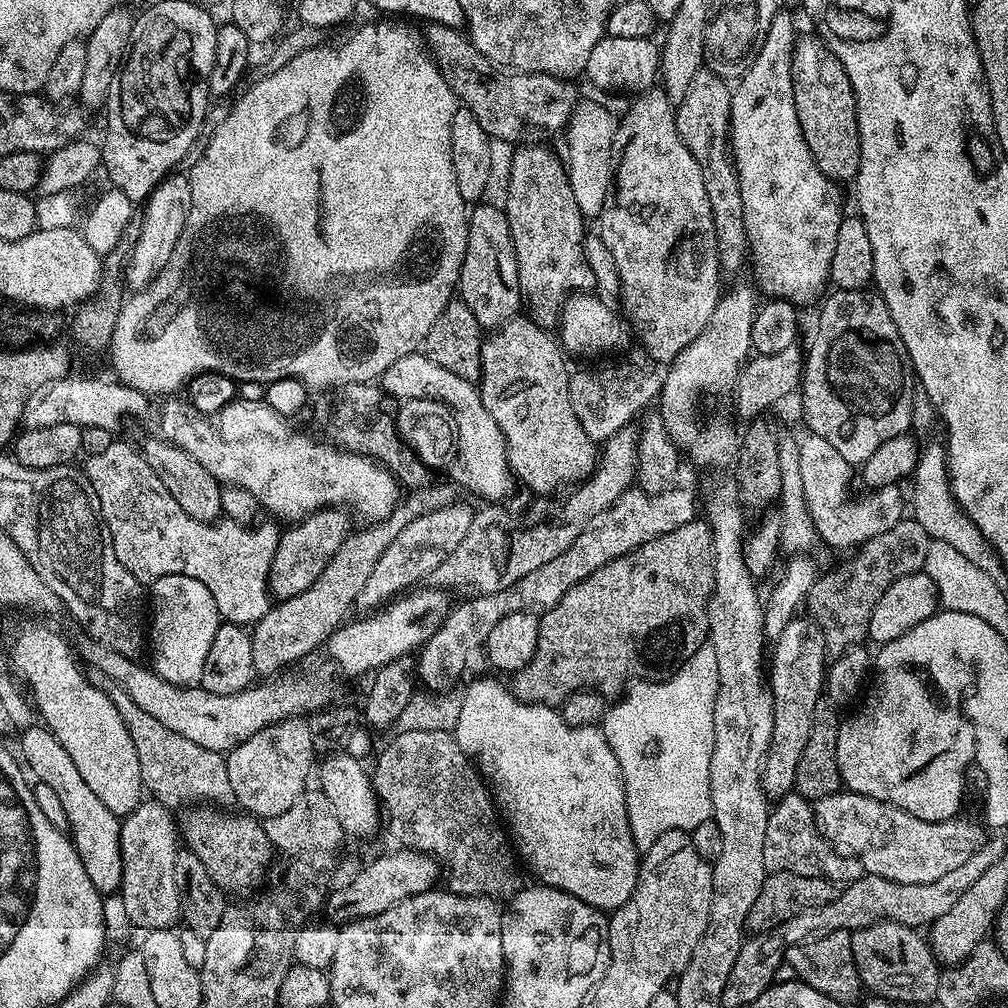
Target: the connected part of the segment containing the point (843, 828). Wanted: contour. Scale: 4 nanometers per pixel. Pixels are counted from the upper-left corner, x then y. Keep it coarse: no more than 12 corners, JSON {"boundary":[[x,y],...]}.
{"boundary":[[847,790],[816,823],[867,875],[934,882],[986,840]]}

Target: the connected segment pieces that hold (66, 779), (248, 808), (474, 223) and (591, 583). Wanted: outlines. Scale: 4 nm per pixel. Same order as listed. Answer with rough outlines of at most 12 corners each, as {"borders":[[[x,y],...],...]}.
{"borders":[[[26,729],[27,771],[62,802],[92,885],[119,893],[121,817],[86,786],[62,742]],[[291,716],[227,753],[231,795],[257,818],[309,787],[307,719]],[[499,203],[468,213],[458,292],[481,329],[521,315],[518,262]],[[712,531],[616,556],[540,616],[527,704],[672,675],[705,647]]]}

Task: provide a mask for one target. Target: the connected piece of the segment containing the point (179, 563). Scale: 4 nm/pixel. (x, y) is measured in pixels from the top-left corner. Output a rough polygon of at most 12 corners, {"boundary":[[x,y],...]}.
{"boundary":[[137,449],[83,462],[118,562],[198,578],[225,621],[270,607],[279,527],[190,518]]}

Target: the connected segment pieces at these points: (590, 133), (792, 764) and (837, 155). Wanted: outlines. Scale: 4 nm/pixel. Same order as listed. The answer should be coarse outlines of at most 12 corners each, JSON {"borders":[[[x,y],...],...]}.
{"borders":[[[581,99],[568,119],[568,178],[585,218],[614,188],[618,120]],[[794,618],[770,652],[772,737],[760,765],[787,796],[826,688],[823,632]],[[816,36],[792,51],[794,110],[837,181],[855,181],[854,86]]]}

